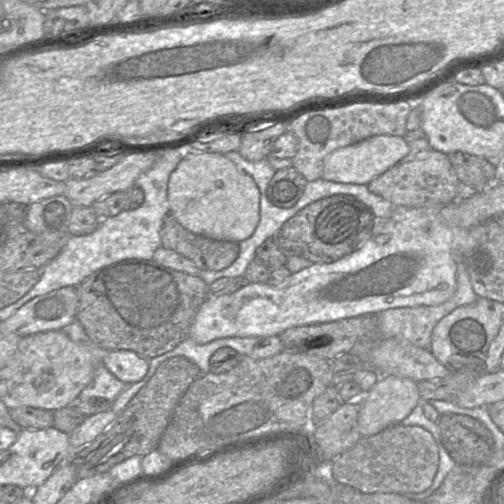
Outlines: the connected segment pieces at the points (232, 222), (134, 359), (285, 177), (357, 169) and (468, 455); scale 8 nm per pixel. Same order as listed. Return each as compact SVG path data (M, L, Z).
M187 154L169 177L167 197L170 215L192 233L211 239L239 243L253 235L260 221L256 182L224 154Z
M104 350L102 364L126 384L142 380L149 368L149 360L130 350Z
M293 167L279 169L267 186L267 197L277 207L290 208L302 196L307 182Z
M420 127L407 131L404 137L376 135L355 144L339 148L325 158L321 178L332 182L363 184L367 186L374 178L404 160L410 151L409 143L412 140L424 137L426 137L426 134Z
M446 413L440 415L438 428L443 446L457 464L486 464L494 453L492 433L473 417Z

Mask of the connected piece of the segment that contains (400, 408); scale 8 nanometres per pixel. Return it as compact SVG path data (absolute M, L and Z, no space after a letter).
M380 376L375 385L358 399L361 403L358 431L362 437L375 435L384 429L400 424L422 401L417 383L406 377Z

